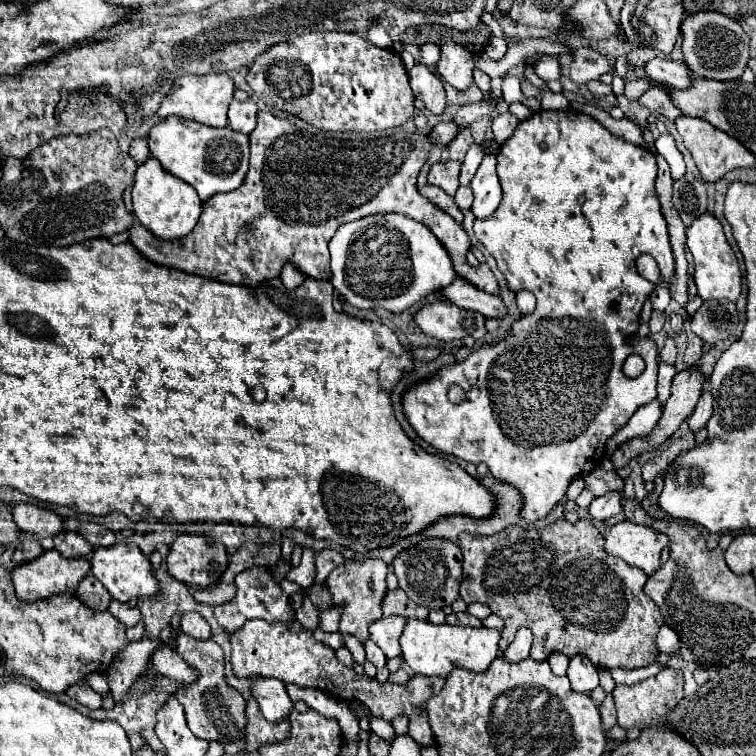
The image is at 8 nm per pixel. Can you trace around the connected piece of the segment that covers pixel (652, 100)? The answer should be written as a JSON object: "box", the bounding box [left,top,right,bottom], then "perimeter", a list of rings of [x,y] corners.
{"box":[639,86,681,120],"perimeter":[[[655,86],[651,90],[647,90],[639,102],[643,106],[647,106],[651,112],[657,112],[659,116],[665,116],[665,118],[671,118],[675,120],[681,110],[677,110],[677,106],[673,106],[673,100],[669,98],[669,88],[667,86]]]}

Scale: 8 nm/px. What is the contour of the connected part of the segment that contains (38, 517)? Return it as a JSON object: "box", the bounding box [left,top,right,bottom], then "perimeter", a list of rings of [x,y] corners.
{"box":[13,504,65,540],"perimeter":[[[15,504],[13,518],[23,532],[29,532],[39,540],[65,532],[63,518],[59,514],[33,504]]]}

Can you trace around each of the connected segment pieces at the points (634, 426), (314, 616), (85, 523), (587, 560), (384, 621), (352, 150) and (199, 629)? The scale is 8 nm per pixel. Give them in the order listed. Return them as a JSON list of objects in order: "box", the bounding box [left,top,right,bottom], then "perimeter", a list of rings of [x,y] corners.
[{"box":[607,398,661,456],"perimeter":[[[655,398],[653,402],[649,402],[649,404],[645,404],[645,406],[641,406],[633,416],[631,416],[631,420],[607,442],[607,456],[619,446],[619,444],[623,444],[623,442],[627,442],[627,440],[631,440],[631,438],[637,438],[637,436],[647,436],[655,426],[657,426],[657,422],[659,422],[659,418],[661,418],[661,404],[659,404],[659,400]]]},{"box":[296,591,319,631],"perimeter":[[[307,591],[302,606],[296,611],[296,618],[308,630],[314,631],[319,626],[319,610],[312,604]]]},{"box":[65,518,115,546],"perimeter":[[[67,518],[65,528],[83,536],[87,542],[91,542],[91,546],[113,546],[115,544],[115,534],[107,526],[101,526],[89,520]]]},{"box":[459,520,663,668],"perimeter":[[[557,520],[549,526],[545,526],[543,530],[533,528],[531,532],[527,528],[521,526],[509,526],[499,534],[493,536],[471,536],[471,534],[461,534],[459,536],[459,548],[463,550],[463,582],[461,582],[461,598],[471,604],[471,602],[481,602],[487,604],[493,614],[501,616],[505,620],[505,630],[501,632],[501,640],[499,640],[499,650],[505,652],[509,648],[509,644],[515,638],[515,632],[525,626],[533,632],[533,646],[531,646],[531,658],[533,660],[545,660],[551,652],[561,652],[569,658],[581,654],[587,656],[595,666],[603,666],[603,668],[641,668],[641,666],[649,666],[657,660],[659,650],[655,644],[655,636],[659,632],[659,628],[663,626],[663,618],[661,612],[657,610],[657,604],[643,592],[643,586],[647,582],[647,574],[643,570],[637,570],[635,566],[629,566],[625,562],[621,562],[619,558],[613,558],[609,554],[605,554],[603,550],[603,536],[601,532],[593,526],[591,520],[579,520],[577,524],[571,524],[567,520]]]},{"box":[369,616,407,660],"perimeter":[[[389,616],[389,618],[381,618],[379,622],[373,622],[369,626],[371,640],[385,652],[387,660],[401,656],[399,636],[401,636],[405,624],[407,624],[407,620],[403,616]]]},{"box":[129,112,499,294],"perimeter":[[[259,112],[257,128],[249,134],[251,140],[251,162],[245,182],[225,194],[215,194],[203,204],[203,214],[197,226],[181,240],[159,240],[149,230],[145,230],[139,222],[129,226],[129,242],[143,254],[149,262],[157,262],[167,268],[177,268],[187,274],[197,274],[205,278],[213,278],[229,284],[243,284],[255,290],[259,282],[277,278],[281,274],[283,264],[291,262],[305,276],[315,280],[329,280],[329,250],[327,244],[333,238],[337,226],[359,220],[377,212],[401,212],[417,222],[429,226],[429,230],[439,238],[451,256],[453,268],[461,278],[475,284],[477,288],[497,294],[499,286],[489,270],[489,266],[469,266],[465,260],[467,250],[471,248],[471,240],[461,224],[457,224],[449,214],[437,208],[433,202],[423,198],[417,192],[417,174],[425,160],[429,158],[431,148],[449,144],[459,134],[459,126],[455,122],[439,122],[429,136],[401,132],[395,134],[391,142],[375,142],[375,138],[365,140],[349,140],[335,132],[309,132],[301,130],[289,120],[275,116],[271,112]]]},{"box":[181,612,211,640],"perimeter":[[[185,612],[183,618],[181,618],[181,630],[193,638],[201,638],[201,640],[207,640],[211,638],[211,628],[207,624],[207,620],[197,614],[197,612]]]}]

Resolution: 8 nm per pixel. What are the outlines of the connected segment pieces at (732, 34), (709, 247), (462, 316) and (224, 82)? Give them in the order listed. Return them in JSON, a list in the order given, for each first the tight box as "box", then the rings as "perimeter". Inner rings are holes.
[{"box":[681,12,749,80],"perimeter":[[[697,12],[687,14],[681,24],[683,34],[683,56],[695,78],[709,80],[737,80],[743,76],[745,62],[749,60],[749,36],[741,24],[719,12]]]},{"box":[687,214,741,302],"perimeter":[[[703,214],[687,228],[687,246],[695,258],[697,294],[703,300],[725,298],[725,300],[735,302],[741,294],[741,270],[739,270],[739,262],[735,258],[735,252],[731,250],[727,238],[723,234],[723,226],[719,224],[719,220],[713,214]]]},{"box":[413,302,485,340],"perimeter":[[[429,302],[421,306],[413,318],[427,336],[437,340],[455,340],[465,336],[479,340],[485,334],[485,318],[481,314],[463,310],[451,302]]]},{"box":[157,74,235,128],"perimeter":[[[227,74],[183,76],[183,78],[177,78],[177,82],[173,84],[173,90],[163,98],[157,114],[159,114],[159,118],[167,118],[167,116],[177,114],[187,120],[195,120],[195,122],[203,122],[207,126],[223,128],[223,126],[227,126],[227,108],[233,100],[233,90],[235,90],[235,84]]]}]

